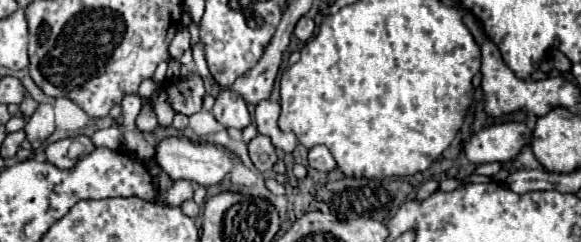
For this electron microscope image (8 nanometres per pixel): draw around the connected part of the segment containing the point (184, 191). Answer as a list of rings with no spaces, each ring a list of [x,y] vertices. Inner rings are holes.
[[[177,180],[177,182],[173,182],[173,186],[171,186],[171,190],[167,190],[167,192],[162,193],[159,198],[160,200],[168,206],[179,206],[179,204],[183,204],[185,200],[191,200],[193,198],[193,186],[191,186],[191,182],[187,182],[187,180]]]

